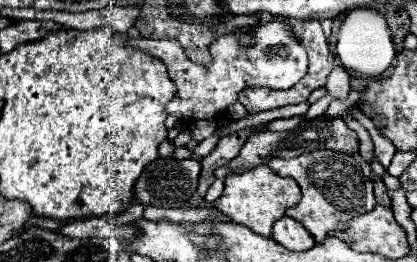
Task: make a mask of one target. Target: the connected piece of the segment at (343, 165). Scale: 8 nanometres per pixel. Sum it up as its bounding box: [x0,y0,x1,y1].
[268,150,376,242]

